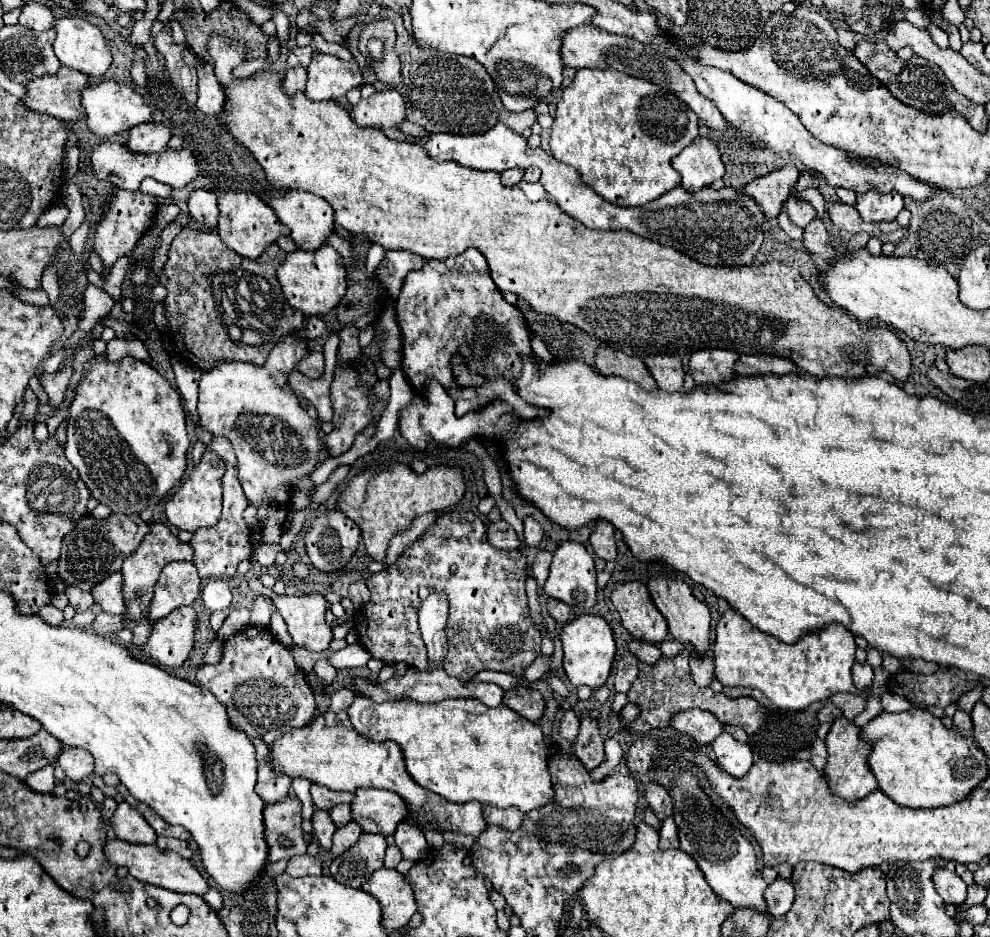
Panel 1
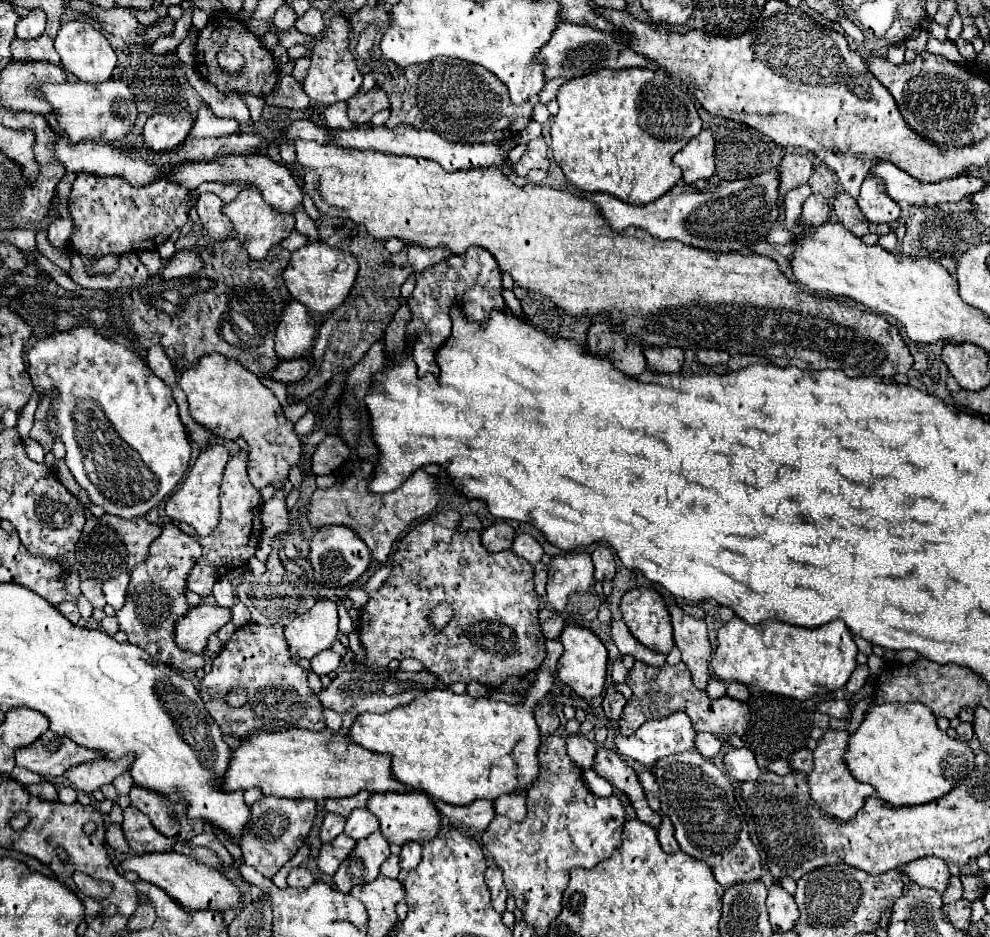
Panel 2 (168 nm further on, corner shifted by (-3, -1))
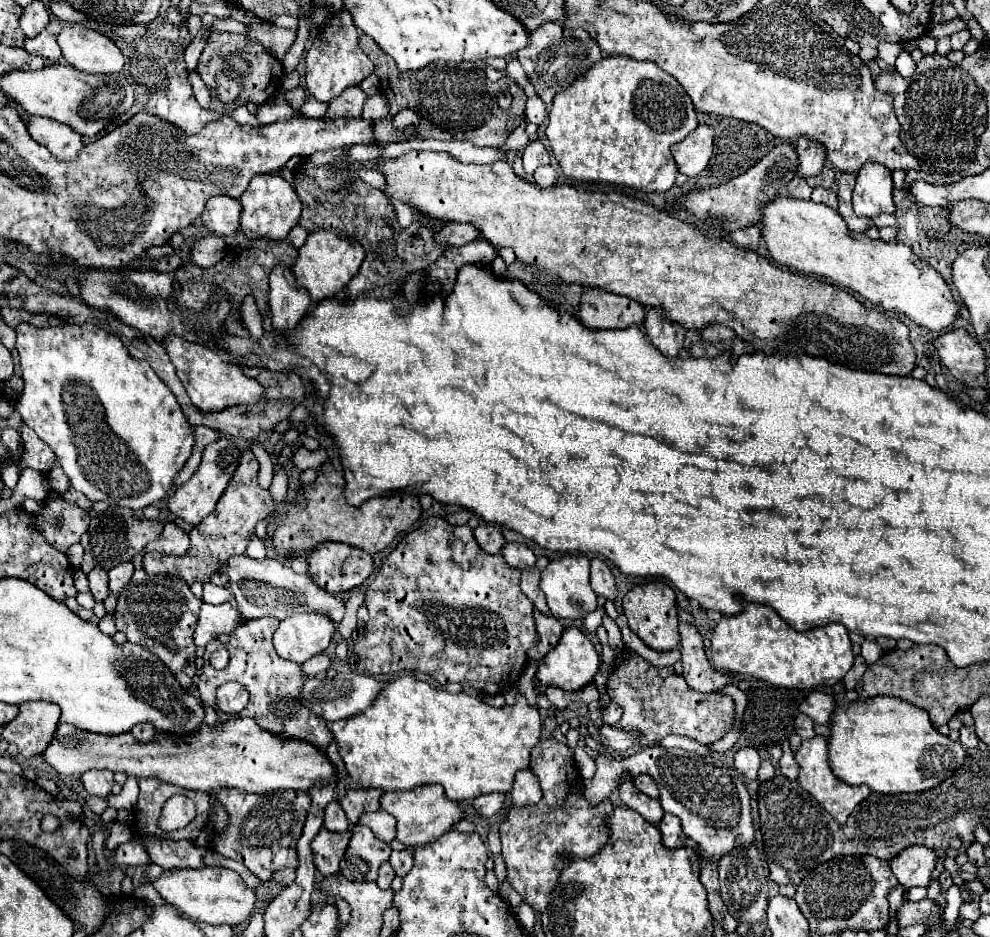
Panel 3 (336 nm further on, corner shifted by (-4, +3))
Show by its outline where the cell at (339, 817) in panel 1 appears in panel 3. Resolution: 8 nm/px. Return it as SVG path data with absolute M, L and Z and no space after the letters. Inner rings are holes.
M383 810L379 812L365 812L357 824L363 824L367 828L371 828L371 832L381 838L391 842L395 838L395 818Z

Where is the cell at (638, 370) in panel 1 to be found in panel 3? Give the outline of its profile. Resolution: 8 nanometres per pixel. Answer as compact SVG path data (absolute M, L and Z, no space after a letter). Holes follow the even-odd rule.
M585 288L579 306L579 320L589 330L641 326L645 322L645 308L631 298Z

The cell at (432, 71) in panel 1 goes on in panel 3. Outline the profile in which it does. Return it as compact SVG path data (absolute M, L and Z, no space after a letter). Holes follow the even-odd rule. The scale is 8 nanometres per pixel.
M359 32L359 46L373 60L375 74L381 80L381 94L387 98L391 108L389 118L373 122L375 138L379 138L379 144L395 140L393 116L403 108L409 108L419 116L417 130L421 132L421 136L435 140L469 140L475 146L501 146L525 116L523 88L511 86L507 78L491 82L485 76L485 70L481 70L473 62L449 64L439 60L417 72L399 72L395 60L383 54L383 50L375 46L375 40L371 40L363 32ZM503 90L513 92L513 104L507 110L501 110L499 104L495 104L495 96L499 96L499 92Z

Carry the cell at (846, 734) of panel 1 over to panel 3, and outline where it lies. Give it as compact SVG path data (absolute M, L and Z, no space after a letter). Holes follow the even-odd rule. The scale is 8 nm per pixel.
M815 736L813 740L803 740L801 748L795 752L795 758L799 760L799 766L801 766L797 780L839 824L843 824L849 818L849 814L855 810L855 806L871 794L871 790L867 786L849 786L843 780L837 780L833 776L833 770L827 758L827 744L829 744L827 736Z

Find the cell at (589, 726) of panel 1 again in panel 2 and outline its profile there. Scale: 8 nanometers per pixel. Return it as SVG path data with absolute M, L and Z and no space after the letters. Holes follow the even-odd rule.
M598 748L594 770L600 776L604 776L612 786L616 786L622 794L628 796L638 820L650 824L652 828L660 826L662 816L658 812L652 812L652 808L648 806L644 792L642 792L642 786L638 784L636 772L616 752L606 750L606 748Z

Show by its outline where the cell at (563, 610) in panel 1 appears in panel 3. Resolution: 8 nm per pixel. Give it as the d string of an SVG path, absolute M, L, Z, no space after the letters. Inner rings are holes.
M535 612L535 624L537 624L537 632L539 632L541 642L535 648L531 648L527 654L531 660L541 660L559 642L559 638L563 634L563 626L555 616L543 614L543 612Z

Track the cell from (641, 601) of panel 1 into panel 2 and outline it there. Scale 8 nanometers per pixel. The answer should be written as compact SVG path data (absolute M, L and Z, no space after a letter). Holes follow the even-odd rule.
M632 588L622 596L622 620L636 640L654 652L668 654L674 648L672 624L666 602L652 588Z

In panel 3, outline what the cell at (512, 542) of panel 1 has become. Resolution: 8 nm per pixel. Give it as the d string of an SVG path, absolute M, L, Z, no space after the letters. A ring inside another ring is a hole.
M481 524L479 528L475 528L475 538L477 538L479 546L491 554L501 552L501 548L505 544L505 538L497 524Z

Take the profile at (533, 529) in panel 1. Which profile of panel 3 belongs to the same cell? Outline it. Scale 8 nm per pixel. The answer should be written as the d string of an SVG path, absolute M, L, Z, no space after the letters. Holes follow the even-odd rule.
M507 542L503 546L501 554L503 554L505 562L509 566L513 566L513 568L531 568L531 566L535 566L535 560L537 560L535 554L533 554L533 550L529 546L517 544L517 542L511 542L511 544Z

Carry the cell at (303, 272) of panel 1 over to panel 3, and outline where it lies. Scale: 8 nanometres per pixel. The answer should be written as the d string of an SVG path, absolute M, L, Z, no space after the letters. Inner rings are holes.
M331 230L311 232L307 242L299 248L299 256L293 264L293 276L297 284L311 294L313 302L321 302L337 296L347 286L347 282L357 274L363 258L365 258L365 252L361 244L353 244Z

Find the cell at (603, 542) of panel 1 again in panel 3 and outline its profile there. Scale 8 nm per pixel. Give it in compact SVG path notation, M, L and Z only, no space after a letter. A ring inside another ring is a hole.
M595 556L591 560L591 588L609 600L615 600L617 596L617 588L615 588L615 578L611 574L611 568L607 566L607 562L599 556Z

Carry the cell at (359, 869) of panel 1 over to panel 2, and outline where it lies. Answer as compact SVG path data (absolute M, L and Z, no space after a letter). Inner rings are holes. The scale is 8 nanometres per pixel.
M380 832L356 842L352 856L348 856L332 876L340 892L350 892L356 884L368 884L380 874L380 864L388 860L390 848Z

